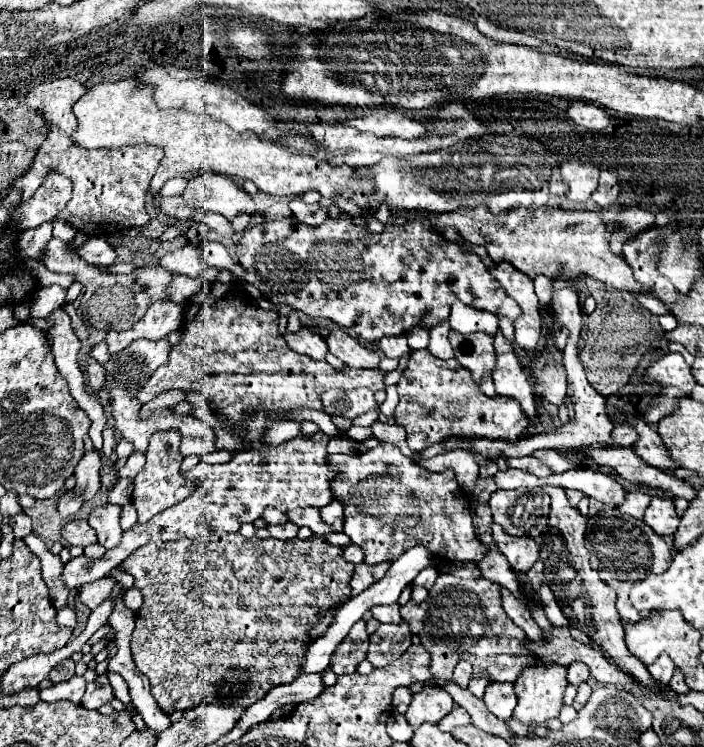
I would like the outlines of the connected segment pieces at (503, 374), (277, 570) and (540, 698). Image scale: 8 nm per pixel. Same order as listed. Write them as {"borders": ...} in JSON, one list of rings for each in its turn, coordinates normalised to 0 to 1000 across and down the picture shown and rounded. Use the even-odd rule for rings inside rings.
{"borders":[[[[712,443],[700,448],[703,454],[703,473],[706,473],[706,494],[697,505],[703,505],[703,521],[709,529],[720,529],[737,537],[740,548],[746,548],[746,556],[754,564],[751,580],[766,577],[763,566],[763,550],[760,550],[760,529],[757,529],[757,513],[751,510],[751,502],[740,491],[726,459],[714,451]]],[[[294,714],[283,722],[254,722],[254,724],[217,724],[206,732],[189,738],[178,751],[175,762],[192,772],[192,786],[203,794],[203,810],[195,818],[195,837],[186,855],[186,871],[189,885],[195,896],[214,912],[214,928],[223,936],[226,946],[234,954],[246,954],[251,949],[274,949],[286,941],[308,941],[308,944],[334,944],[334,946],[357,946],[362,938],[374,936],[379,925],[399,914],[413,914],[425,904],[425,890],[433,880],[433,871],[439,866],[436,853],[439,842],[445,839],[445,831],[456,823],[459,815],[479,813],[484,805],[490,805],[496,797],[496,778],[501,772],[501,756],[487,748],[487,732],[476,732],[464,727],[456,716],[442,716],[436,724],[416,722],[416,724],[393,724],[388,719],[382,722],[348,722],[339,714]]],[[[751,890],[740,898],[740,906],[734,906],[732,928],[734,928],[734,946],[732,946],[732,963],[751,971],[774,971],[777,963],[786,963],[794,957],[794,949],[800,946],[800,928],[805,920],[805,896],[797,890]]]]}

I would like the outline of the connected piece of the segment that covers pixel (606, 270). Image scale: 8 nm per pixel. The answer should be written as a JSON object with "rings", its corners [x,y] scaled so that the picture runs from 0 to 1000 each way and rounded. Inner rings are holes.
{"rings":[[[678,277],[601,290],[626,309],[643,304],[669,328],[686,328],[703,352],[723,349],[754,373],[760,373],[763,368],[777,368],[783,373],[800,371],[811,376],[822,371],[842,371],[859,382],[871,382],[874,387],[885,387],[893,392],[913,390],[888,347],[868,339],[862,323],[868,317],[868,304],[862,304],[842,282],[783,280],[754,285],[740,277],[712,288],[700,288],[692,277]]]}

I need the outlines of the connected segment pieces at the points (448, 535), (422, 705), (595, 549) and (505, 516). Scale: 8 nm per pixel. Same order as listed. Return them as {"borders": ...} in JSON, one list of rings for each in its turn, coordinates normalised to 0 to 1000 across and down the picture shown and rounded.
{"borders":[[[[541,593],[536,601],[527,601],[521,606],[467,609],[467,620],[487,628],[487,633],[473,641],[470,655],[476,660],[476,668],[490,673],[487,714],[493,714],[496,722],[516,735],[518,754],[536,756],[541,751],[561,751],[570,740],[589,730],[604,730],[624,748],[632,751],[678,754],[683,751],[683,746],[689,746],[689,730],[678,722],[669,700],[669,671],[655,657],[641,628],[629,633],[612,633],[575,612],[555,593]]],[[[607,917],[601,925],[587,930],[587,938],[575,954],[581,971],[592,976],[601,968],[624,968],[638,952],[643,949],[643,936],[641,930],[621,920],[621,917]]],[[[857,681],[848,692],[834,695],[831,730],[839,740],[839,756],[851,764],[851,772],[876,791],[876,818],[885,831],[905,834],[911,821],[899,815],[893,805],[893,788],[899,780],[913,778],[922,767],[945,767],[953,754],[950,730],[928,714],[913,697],[905,697],[893,689],[876,687],[876,681]]],[[[706,655],[700,665],[695,665],[695,679],[700,697],[729,719],[766,719],[780,689],[777,676],[768,676],[768,671],[763,676],[760,668],[749,668],[740,657]]]]}

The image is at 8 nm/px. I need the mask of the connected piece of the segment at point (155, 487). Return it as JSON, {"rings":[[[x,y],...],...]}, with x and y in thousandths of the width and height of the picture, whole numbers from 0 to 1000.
{"rings":[[[246,574],[220,580],[214,585],[212,601],[206,606],[209,620],[203,631],[192,639],[192,657],[189,657],[189,676],[197,687],[197,700],[206,700],[212,697],[212,692],[246,679],[274,657],[274,649],[254,631],[254,620],[260,617],[260,609],[254,606],[254,593],[257,593],[257,582],[251,577],[246,580]]]}

